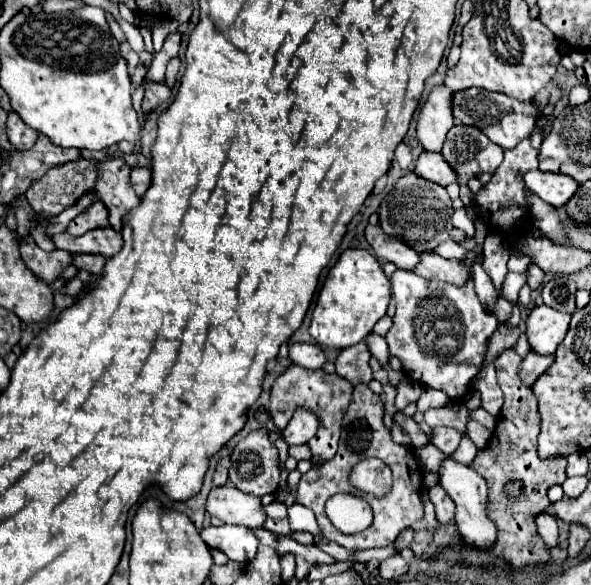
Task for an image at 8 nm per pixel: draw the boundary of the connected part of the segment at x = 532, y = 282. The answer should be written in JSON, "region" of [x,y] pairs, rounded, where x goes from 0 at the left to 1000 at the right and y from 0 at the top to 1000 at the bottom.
{"region":[[[897,453],[890,470],[893,470],[893,487],[897,487],[897,494],[910,494],[910,491],[917,487],[920,467],[914,463],[914,456],[910,456],[910,453]]]}

